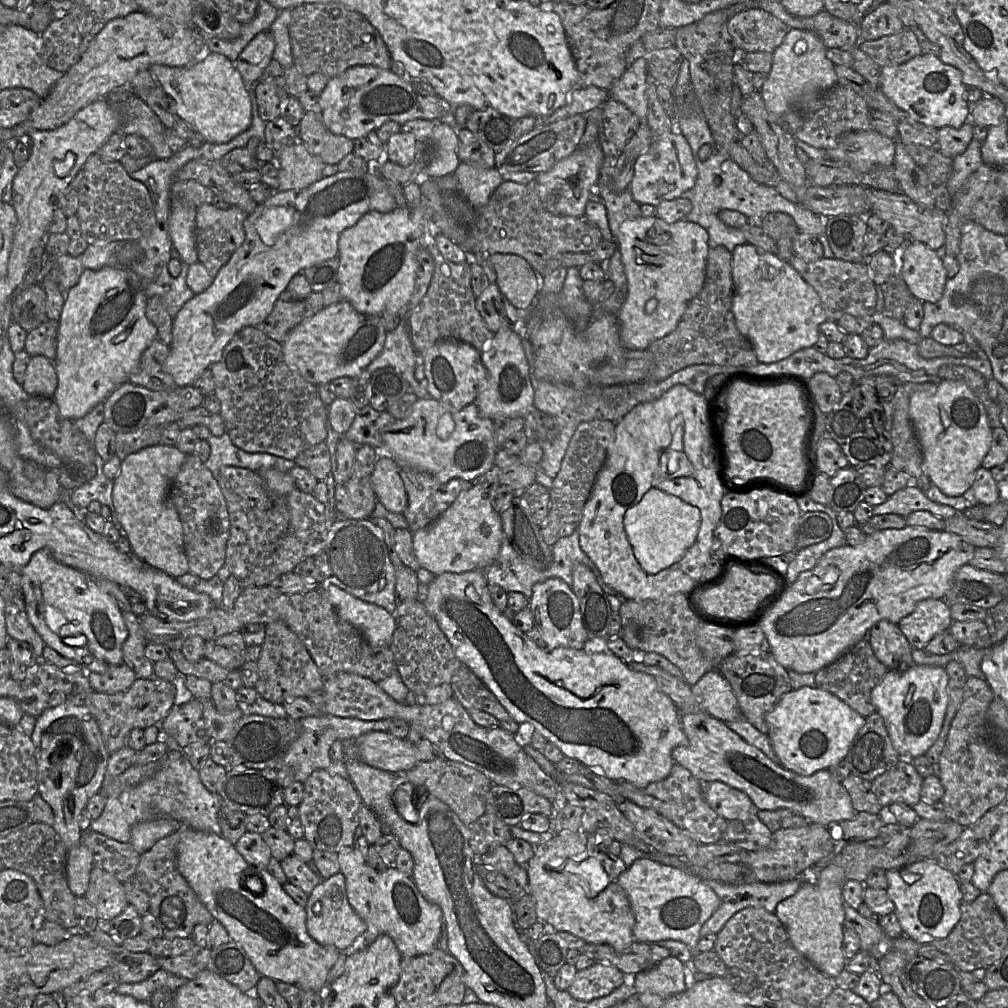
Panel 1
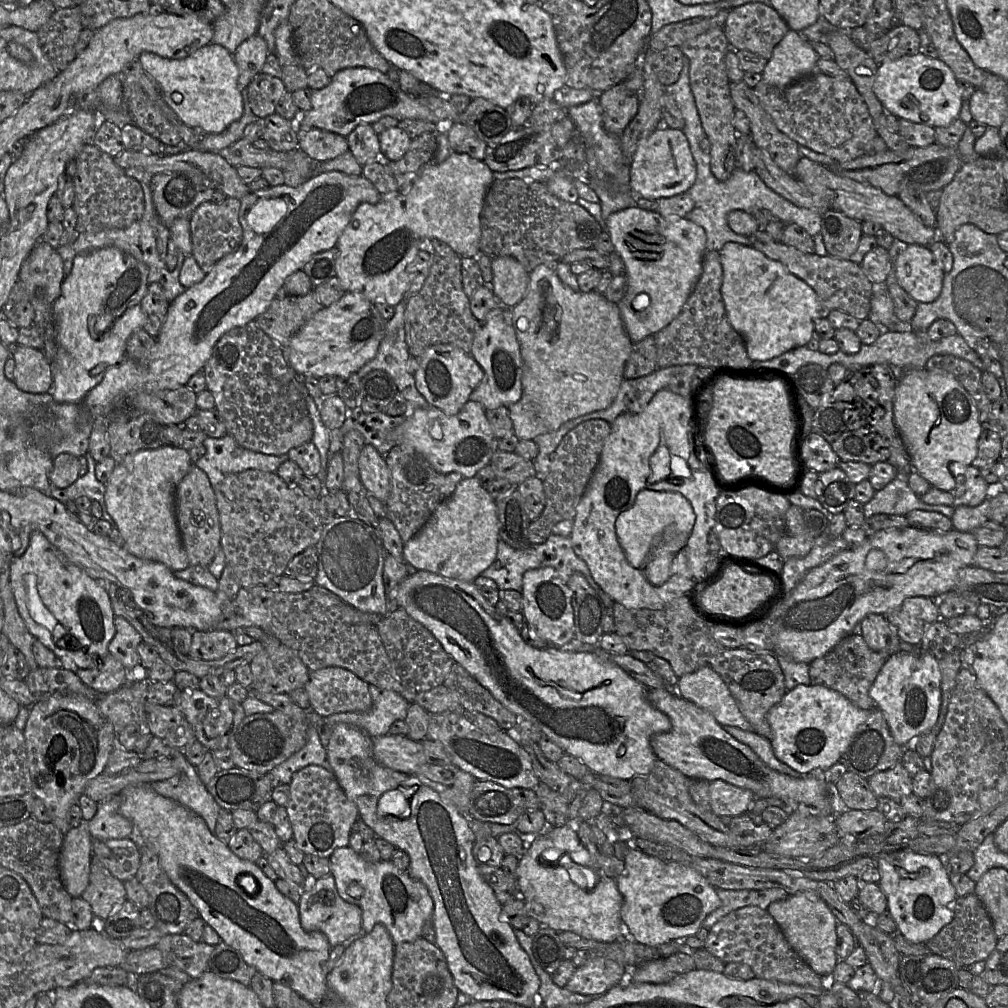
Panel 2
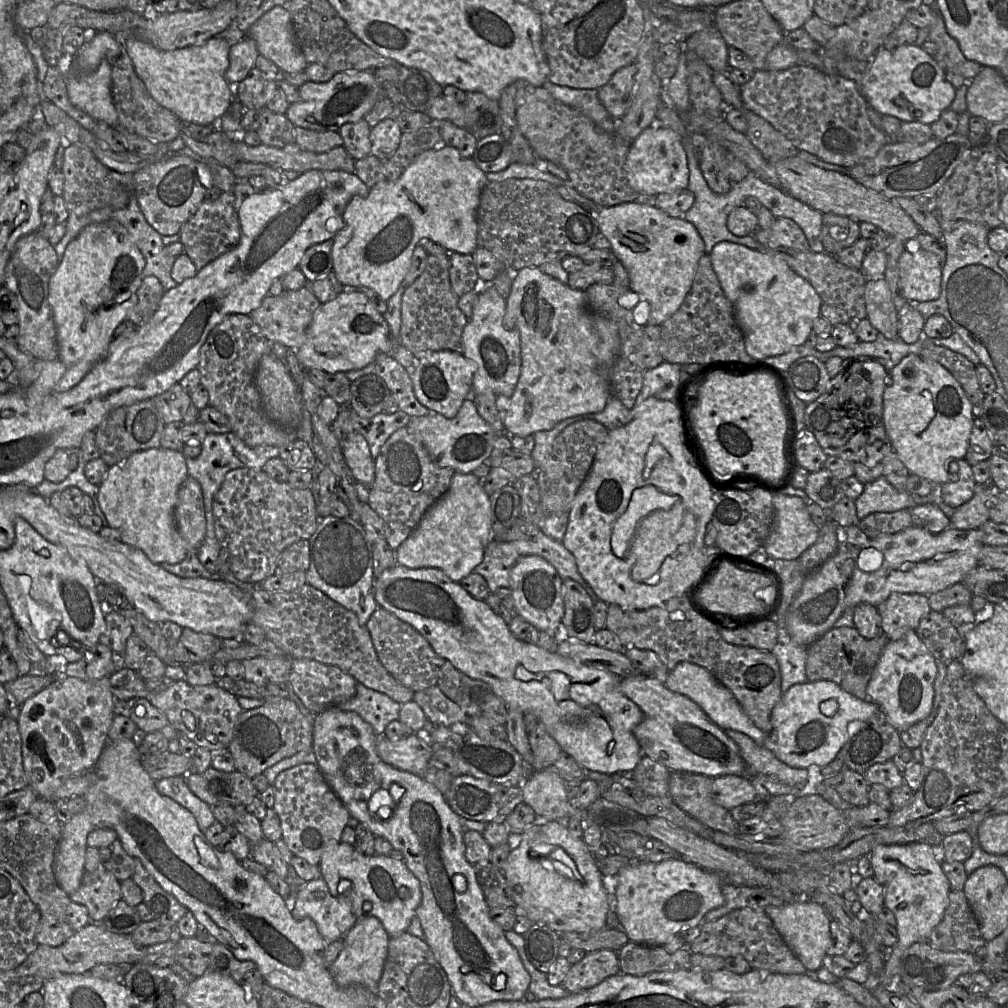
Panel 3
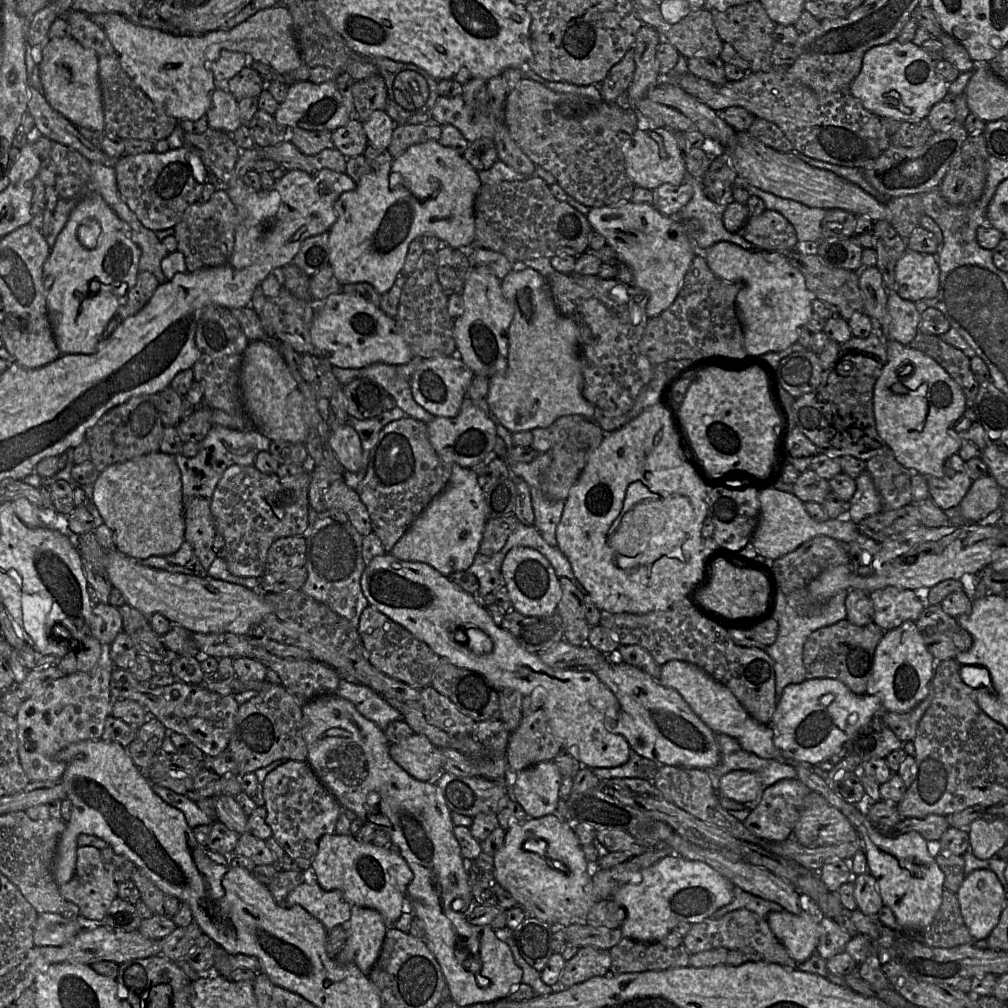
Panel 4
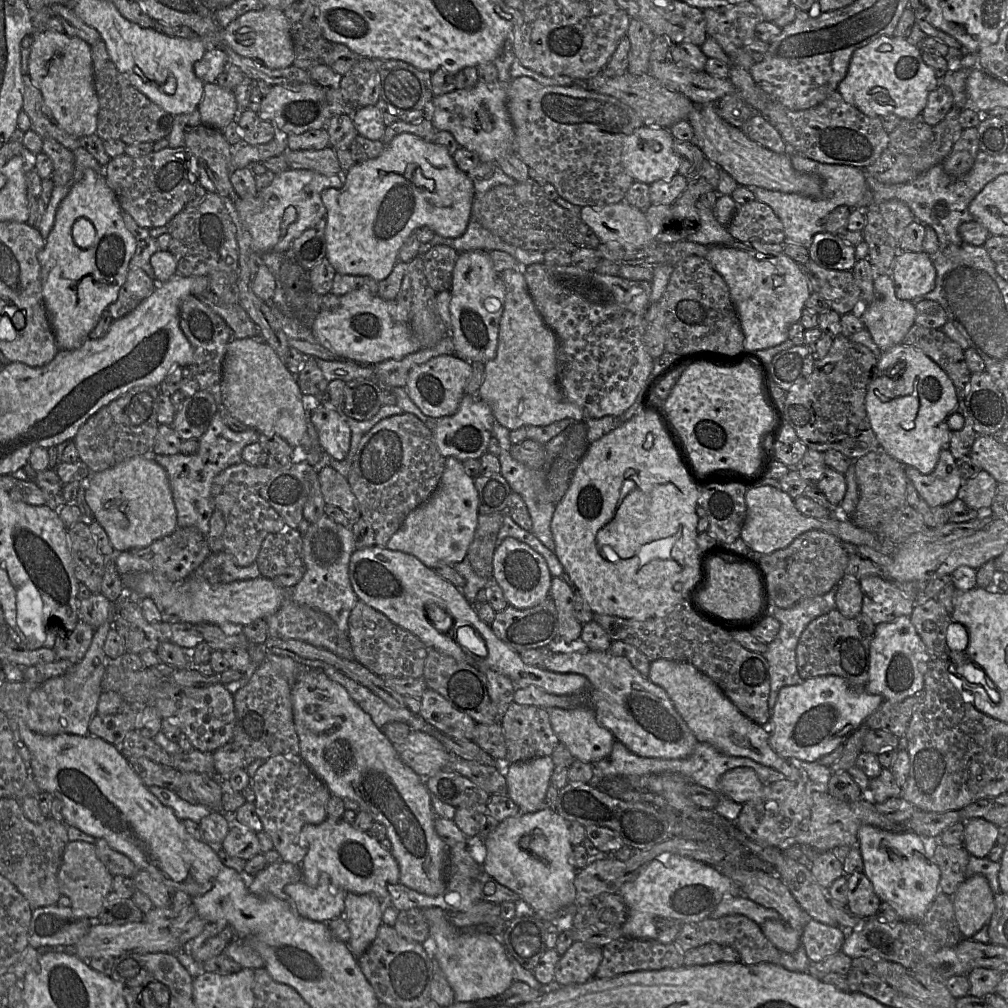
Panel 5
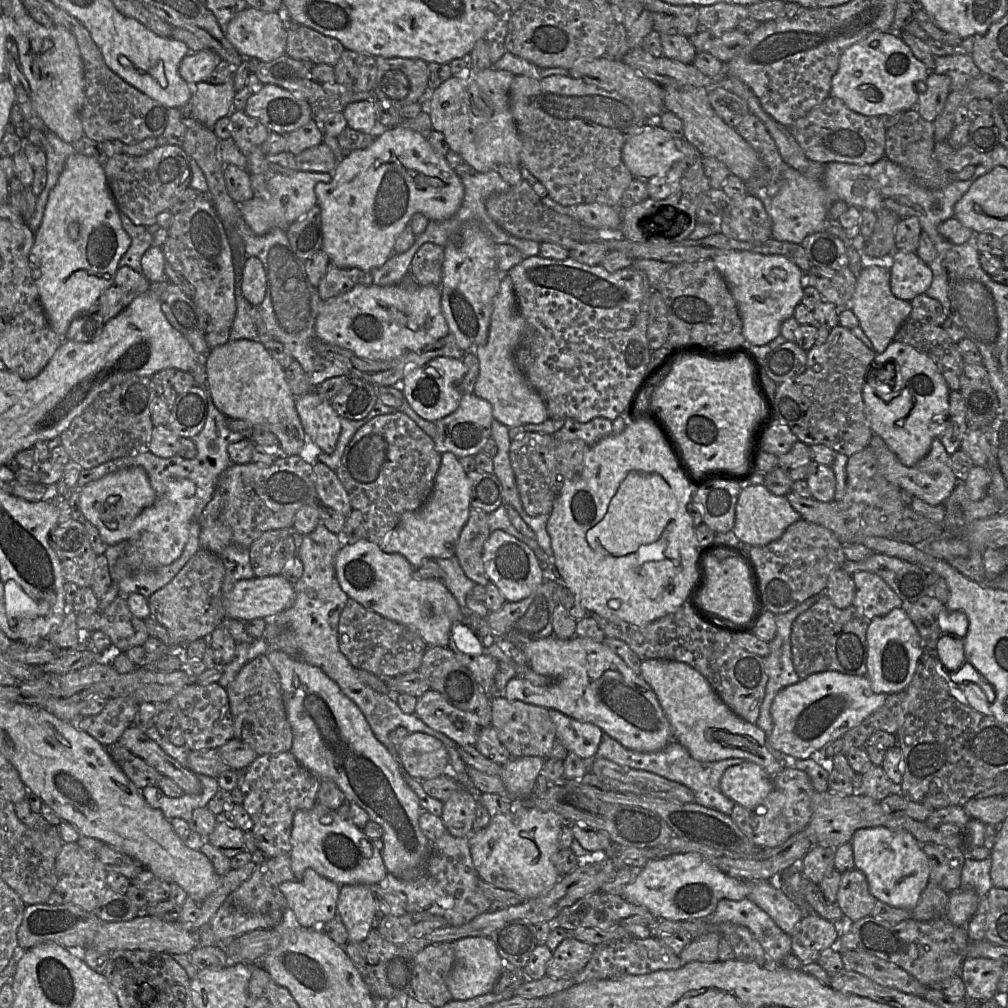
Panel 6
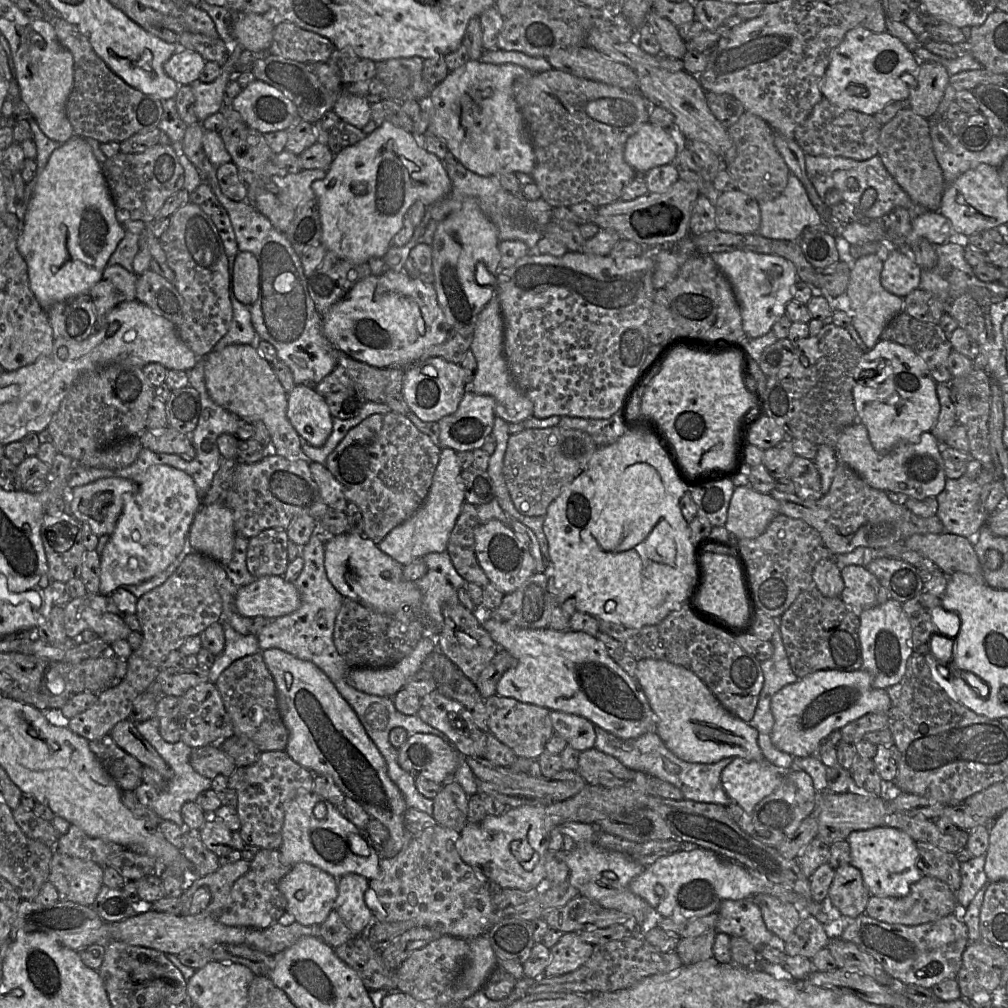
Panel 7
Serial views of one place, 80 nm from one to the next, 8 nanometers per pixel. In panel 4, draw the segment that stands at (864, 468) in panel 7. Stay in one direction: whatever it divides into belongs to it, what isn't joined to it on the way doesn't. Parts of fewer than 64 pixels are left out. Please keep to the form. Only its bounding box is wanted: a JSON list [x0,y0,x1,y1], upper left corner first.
[925,454,973,510]

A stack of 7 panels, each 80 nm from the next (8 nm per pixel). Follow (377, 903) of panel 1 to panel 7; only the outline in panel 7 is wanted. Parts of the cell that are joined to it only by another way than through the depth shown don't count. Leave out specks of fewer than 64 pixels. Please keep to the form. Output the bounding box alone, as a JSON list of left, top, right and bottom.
[279,792,381,879]

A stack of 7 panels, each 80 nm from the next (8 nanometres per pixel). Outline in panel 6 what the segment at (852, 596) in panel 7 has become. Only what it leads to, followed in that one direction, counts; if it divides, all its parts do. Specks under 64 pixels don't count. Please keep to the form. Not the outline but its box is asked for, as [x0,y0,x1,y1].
[852,571,905,618]

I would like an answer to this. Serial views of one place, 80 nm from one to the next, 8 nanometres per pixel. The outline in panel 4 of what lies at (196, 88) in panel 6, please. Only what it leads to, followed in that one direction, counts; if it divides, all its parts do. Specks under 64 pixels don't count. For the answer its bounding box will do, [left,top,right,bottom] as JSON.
[206,88,242,133]

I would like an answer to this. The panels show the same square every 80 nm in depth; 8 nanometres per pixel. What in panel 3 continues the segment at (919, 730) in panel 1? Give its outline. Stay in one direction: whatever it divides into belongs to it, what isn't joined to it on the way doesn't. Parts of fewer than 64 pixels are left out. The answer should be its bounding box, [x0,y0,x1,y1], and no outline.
[867,630,937,730]

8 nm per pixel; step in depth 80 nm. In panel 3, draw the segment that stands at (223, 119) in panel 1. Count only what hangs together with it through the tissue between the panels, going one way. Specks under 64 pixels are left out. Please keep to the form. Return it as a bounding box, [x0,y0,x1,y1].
[122,35,233,126]

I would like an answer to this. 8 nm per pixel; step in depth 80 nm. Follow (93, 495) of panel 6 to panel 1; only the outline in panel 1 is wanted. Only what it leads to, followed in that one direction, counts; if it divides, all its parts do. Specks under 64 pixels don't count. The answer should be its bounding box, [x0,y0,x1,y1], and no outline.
[113,444,189,578]

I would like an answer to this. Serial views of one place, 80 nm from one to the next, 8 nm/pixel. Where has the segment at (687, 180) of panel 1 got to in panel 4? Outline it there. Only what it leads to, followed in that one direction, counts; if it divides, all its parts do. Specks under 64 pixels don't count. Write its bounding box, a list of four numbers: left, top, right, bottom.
[625,127,686,191]

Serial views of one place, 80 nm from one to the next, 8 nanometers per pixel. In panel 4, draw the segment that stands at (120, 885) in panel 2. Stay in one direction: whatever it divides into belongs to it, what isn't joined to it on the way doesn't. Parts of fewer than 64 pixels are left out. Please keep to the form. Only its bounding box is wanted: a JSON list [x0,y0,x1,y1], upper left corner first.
[59,846,118,920]

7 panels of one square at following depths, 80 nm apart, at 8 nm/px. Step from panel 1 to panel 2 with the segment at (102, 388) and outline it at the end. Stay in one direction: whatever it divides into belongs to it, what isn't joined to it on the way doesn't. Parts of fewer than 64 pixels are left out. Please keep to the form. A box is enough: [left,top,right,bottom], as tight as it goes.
[48,248,148,404]

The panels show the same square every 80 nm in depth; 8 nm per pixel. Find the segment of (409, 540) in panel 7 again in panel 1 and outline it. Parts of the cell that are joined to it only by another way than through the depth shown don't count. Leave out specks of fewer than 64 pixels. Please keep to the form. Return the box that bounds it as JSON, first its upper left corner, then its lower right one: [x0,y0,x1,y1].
[412,482,502,575]

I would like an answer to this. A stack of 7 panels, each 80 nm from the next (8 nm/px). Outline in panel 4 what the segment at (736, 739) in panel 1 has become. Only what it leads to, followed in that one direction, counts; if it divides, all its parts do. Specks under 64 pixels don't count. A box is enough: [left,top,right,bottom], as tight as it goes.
[588,655,720,770]

